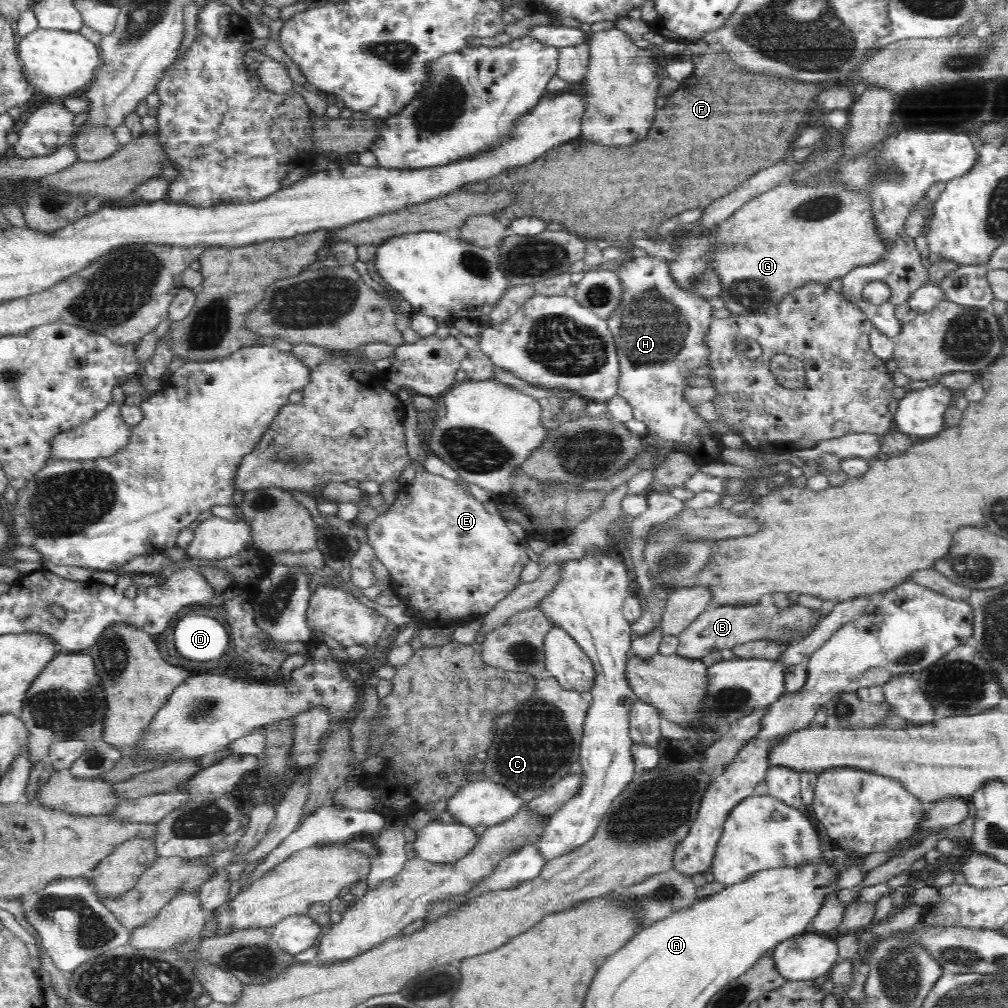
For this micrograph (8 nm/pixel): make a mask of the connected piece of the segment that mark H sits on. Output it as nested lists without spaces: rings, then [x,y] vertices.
[[[650,255],[631,257],[614,271],[622,285],[621,304],[606,321],[613,334],[619,358],[617,396],[627,400],[634,410],[634,420],[646,424],[648,432],[654,432],[660,441],[680,443],[683,446],[680,451],[688,453],[699,466],[722,463],[721,452],[725,448],[722,435],[715,434],[715,424],[710,429],[710,422],[699,417],[696,411],[698,404],[690,405],[684,397],[684,388],[687,386],[685,378],[691,376],[689,370],[706,366],[708,362],[709,350],[704,339],[714,320],[713,306],[706,298],[678,286],[670,273],[668,261],[664,259]]]

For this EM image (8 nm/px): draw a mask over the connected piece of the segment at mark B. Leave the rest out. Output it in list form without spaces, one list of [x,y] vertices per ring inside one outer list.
[[[760,602],[753,605],[713,606],[700,614],[679,634],[676,655],[698,660],[710,652],[723,648],[731,649],[752,640],[767,640],[790,645],[806,638],[816,628],[821,618],[818,612],[798,604],[779,607],[763,605]]]

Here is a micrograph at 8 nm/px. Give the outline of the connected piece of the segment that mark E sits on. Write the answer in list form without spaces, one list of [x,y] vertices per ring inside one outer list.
[[[421,464],[417,466],[414,482],[408,485],[402,484],[397,498],[389,509],[383,515],[368,522],[366,527],[368,535],[367,545],[374,549],[375,558],[380,560],[389,571],[391,580],[390,589],[398,595],[400,602],[413,612],[411,615],[414,621],[428,625],[444,626],[447,623],[454,622],[457,618],[462,618],[462,616],[468,616],[469,614],[483,616],[487,612],[490,612],[500,600],[506,598],[506,595],[516,588],[515,584],[520,580],[520,572],[530,562],[530,558],[526,553],[525,541],[518,541],[518,538],[510,531],[508,523],[502,514],[490,513],[484,507],[484,503],[473,497],[462,485],[458,485],[456,481],[442,478],[442,476],[428,473]]]

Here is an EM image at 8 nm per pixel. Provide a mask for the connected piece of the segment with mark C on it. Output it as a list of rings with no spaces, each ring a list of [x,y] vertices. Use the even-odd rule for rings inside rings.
[[[552,676],[538,678],[534,692],[531,694],[530,698],[527,698],[528,702],[524,702],[524,706],[522,706],[522,702],[520,702],[520,705],[516,706],[513,711],[510,711],[509,713],[506,713],[496,719],[495,737],[492,746],[486,751],[488,752],[488,754],[486,754],[486,756],[488,756],[488,760],[483,761],[484,766],[486,766],[486,768],[484,768],[484,776],[475,776],[475,778],[481,777],[489,780],[490,782],[495,782],[496,784],[505,786],[508,790],[511,790],[514,794],[516,794],[516,796],[519,796],[524,803],[530,802],[532,798],[542,796],[542,794],[544,794],[546,790],[550,790],[556,782],[562,780],[565,776],[568,776],[570,766],[572,766],[574,762],[578,762],[584,722],[588,708],[590,708],[590,705],[592,704],[592,698],[593,696],[590,692],[576,692],[575,690],[566,690],[565,688],[562,688],[560,683],[558,683],[558,681],[556,681],[556,679]]]

